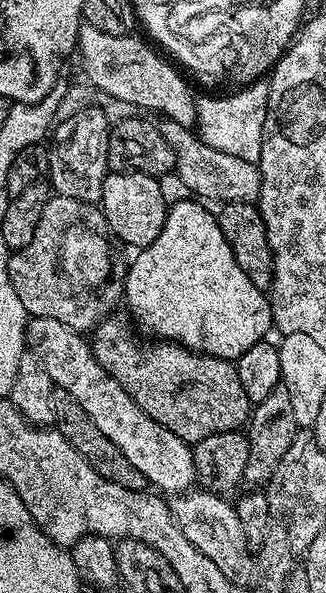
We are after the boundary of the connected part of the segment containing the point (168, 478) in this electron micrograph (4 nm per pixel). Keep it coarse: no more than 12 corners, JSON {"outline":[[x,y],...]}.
{"outline":[[30,317],[28,353],[95,428],[173,496],[190,443],[155,424],[82,331]]}

